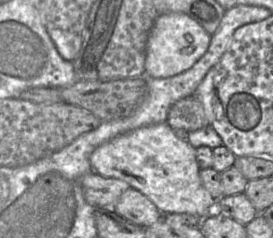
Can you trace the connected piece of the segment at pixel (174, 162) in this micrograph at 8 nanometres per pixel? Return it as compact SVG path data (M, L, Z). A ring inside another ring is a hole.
M167 122L144 126L98 146L90 155L94 172L123 180L147 196L160 212L186 213L205 218L216 209L217 200L203 186L196 149L176 136Z

